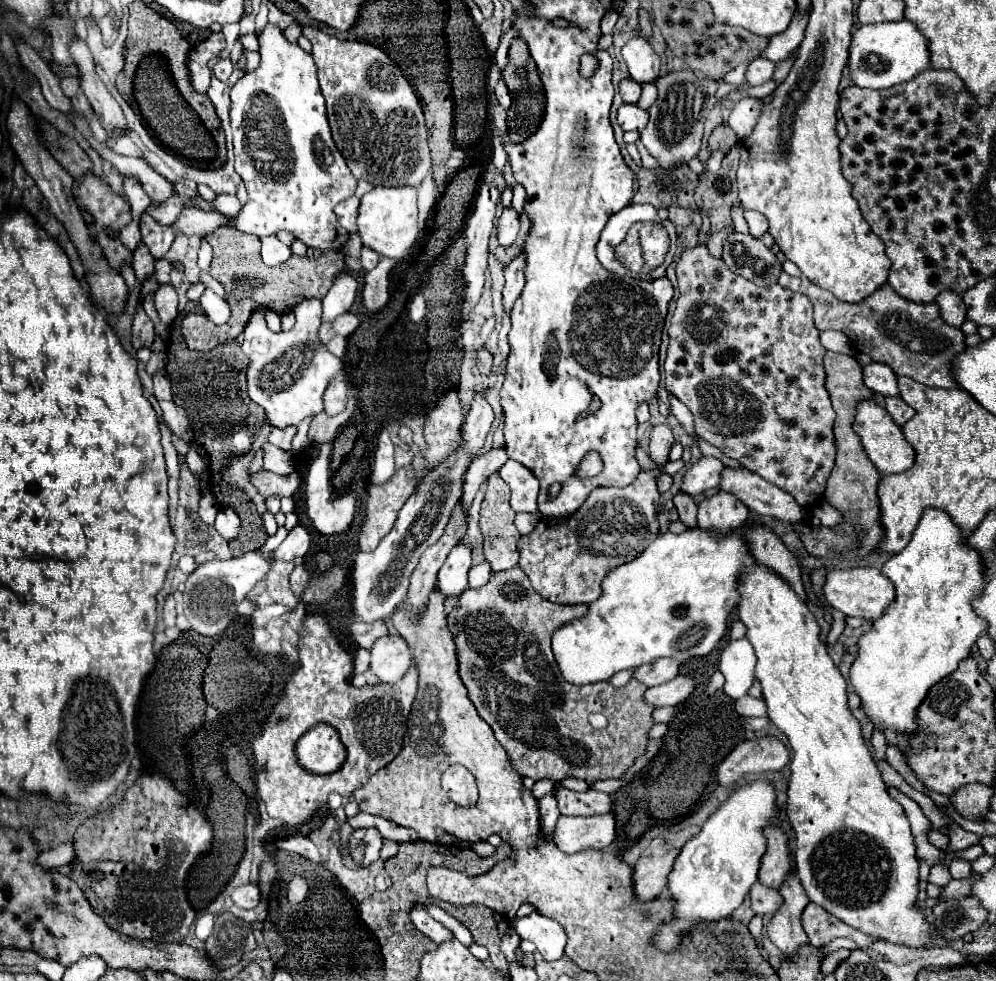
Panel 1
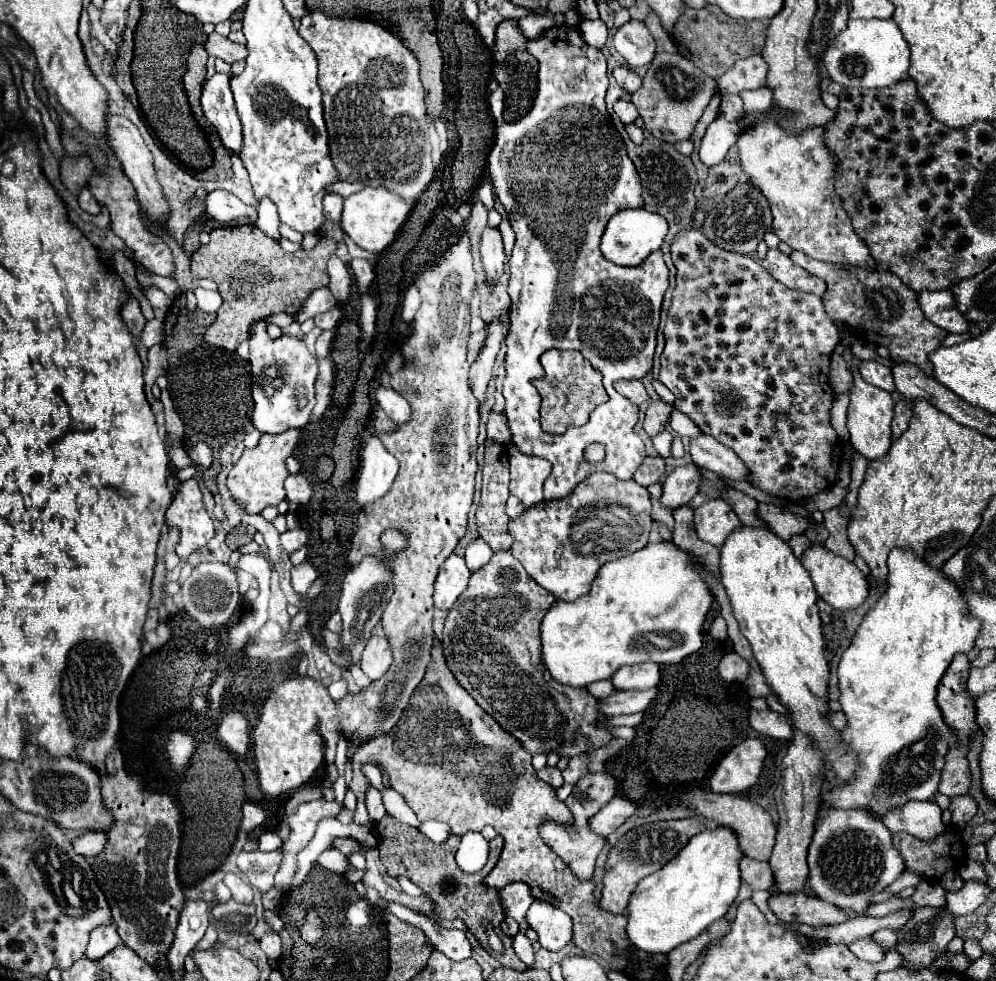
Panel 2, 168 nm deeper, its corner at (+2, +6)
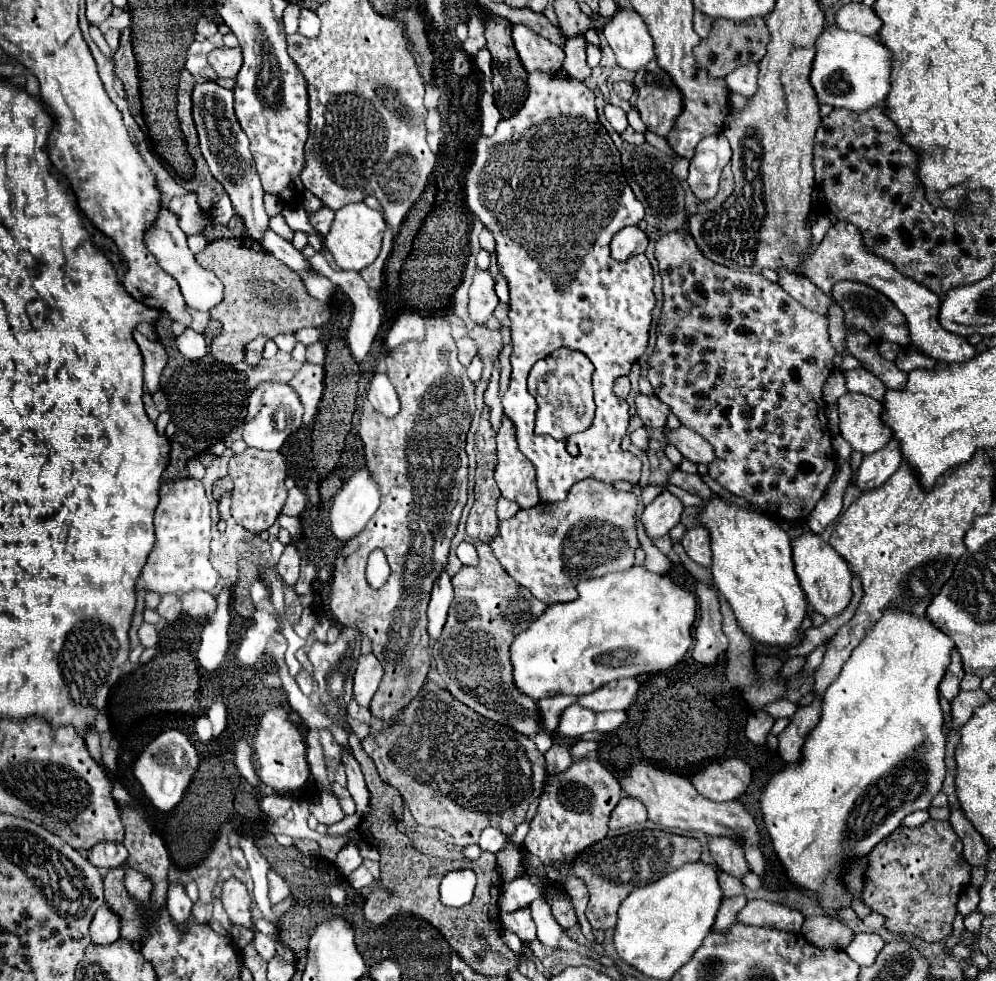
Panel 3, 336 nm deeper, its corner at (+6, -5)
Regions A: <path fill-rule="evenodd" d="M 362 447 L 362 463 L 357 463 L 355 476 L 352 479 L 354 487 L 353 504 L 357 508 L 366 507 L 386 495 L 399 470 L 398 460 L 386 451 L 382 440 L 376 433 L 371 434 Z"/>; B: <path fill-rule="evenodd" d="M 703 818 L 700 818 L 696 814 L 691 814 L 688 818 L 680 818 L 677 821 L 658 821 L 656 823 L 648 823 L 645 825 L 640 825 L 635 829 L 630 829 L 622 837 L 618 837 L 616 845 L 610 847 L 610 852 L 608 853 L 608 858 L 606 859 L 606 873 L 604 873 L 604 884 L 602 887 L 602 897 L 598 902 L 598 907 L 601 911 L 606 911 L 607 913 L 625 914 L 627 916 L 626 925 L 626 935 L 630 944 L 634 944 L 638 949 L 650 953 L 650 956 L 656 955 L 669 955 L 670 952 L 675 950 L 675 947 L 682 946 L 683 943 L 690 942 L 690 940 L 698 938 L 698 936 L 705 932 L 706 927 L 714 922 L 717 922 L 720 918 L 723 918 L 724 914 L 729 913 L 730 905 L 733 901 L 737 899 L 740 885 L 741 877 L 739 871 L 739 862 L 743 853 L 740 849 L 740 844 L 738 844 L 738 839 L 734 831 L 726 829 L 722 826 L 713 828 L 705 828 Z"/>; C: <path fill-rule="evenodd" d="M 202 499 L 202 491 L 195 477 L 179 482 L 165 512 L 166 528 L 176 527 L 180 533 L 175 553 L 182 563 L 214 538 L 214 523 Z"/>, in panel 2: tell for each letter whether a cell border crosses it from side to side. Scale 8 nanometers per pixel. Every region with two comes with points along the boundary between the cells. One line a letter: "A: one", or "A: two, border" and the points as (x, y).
A: one
B: two, border (705, 830), (698, 832), (672, 858), (637, 883), (626, 905), (626, 914)
C: one

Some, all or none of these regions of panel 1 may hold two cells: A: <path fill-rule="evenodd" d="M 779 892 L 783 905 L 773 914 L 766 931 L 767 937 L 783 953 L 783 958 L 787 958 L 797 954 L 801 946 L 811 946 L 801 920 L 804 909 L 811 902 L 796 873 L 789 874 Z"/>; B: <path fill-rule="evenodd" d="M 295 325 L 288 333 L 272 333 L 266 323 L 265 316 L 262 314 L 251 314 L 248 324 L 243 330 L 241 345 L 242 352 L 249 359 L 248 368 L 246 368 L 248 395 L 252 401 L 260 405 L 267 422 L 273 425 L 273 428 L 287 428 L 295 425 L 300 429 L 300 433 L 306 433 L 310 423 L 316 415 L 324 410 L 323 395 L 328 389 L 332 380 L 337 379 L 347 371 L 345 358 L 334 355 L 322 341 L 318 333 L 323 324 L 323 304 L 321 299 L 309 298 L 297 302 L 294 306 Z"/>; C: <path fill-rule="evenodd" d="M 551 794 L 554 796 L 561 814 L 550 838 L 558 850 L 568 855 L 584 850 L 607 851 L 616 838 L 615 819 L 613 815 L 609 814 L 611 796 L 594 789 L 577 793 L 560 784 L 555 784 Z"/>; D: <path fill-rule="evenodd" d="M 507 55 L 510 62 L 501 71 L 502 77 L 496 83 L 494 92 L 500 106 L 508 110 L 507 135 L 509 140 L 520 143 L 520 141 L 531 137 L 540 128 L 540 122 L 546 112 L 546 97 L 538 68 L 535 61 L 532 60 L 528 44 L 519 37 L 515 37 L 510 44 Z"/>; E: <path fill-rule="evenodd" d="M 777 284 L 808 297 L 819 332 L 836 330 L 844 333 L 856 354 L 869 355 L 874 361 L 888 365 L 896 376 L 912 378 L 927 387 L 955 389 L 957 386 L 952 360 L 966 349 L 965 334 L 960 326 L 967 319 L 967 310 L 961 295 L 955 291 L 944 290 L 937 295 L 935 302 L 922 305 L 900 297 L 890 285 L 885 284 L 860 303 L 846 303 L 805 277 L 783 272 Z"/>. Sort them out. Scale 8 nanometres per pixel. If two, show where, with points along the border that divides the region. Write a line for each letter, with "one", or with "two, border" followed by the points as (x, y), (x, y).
A: one
B: one
C: two, border (608, 814), (584, 816), (561, 816)
D: two, border (502, 78), (511, 99), (508, 109)
E: two, border (935, 301), (941, 318), (947, 324), (959, 328)

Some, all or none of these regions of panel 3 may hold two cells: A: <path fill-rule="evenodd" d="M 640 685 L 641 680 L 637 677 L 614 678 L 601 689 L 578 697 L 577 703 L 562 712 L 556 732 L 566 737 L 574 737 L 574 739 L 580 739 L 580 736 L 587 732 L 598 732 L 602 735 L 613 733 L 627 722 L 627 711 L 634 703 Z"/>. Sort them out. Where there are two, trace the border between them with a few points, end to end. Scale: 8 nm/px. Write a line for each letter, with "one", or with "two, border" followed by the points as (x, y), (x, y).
A: two, border (577, 703), (596, 711), (626, 711)

